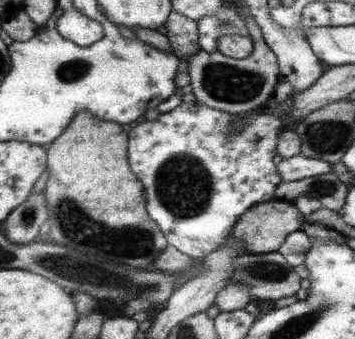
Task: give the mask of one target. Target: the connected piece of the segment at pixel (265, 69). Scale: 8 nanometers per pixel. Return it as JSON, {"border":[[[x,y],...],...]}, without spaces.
{"border":[[[255,36],[255,50],[253,48],[247,58],[234,59],[218,50],[199,50],[195,56],[187,60],[185,68],[197,102],[232,114],[244,113],[263,104],[271,97],[273,87],[281,79],[275,53],[263,42],[261,36]]]}

